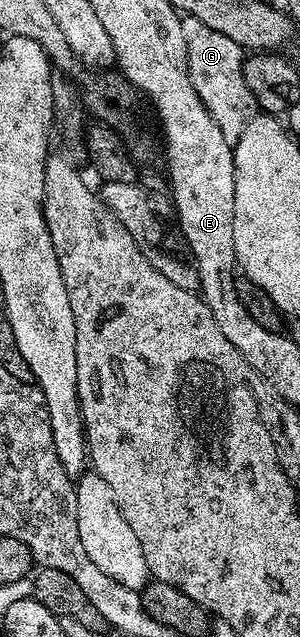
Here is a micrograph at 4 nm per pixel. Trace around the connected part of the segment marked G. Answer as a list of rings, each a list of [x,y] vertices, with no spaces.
[[[195,17],[183,18],[182,31],[185,35],[187,72],[199,99],[205,104],[211,118],[221,128],[222,136],[234,143],[244,130],[245,124],[258,113],[258,99],[245,84],[242,61],[245,51],[229,36],[216,32]]]

